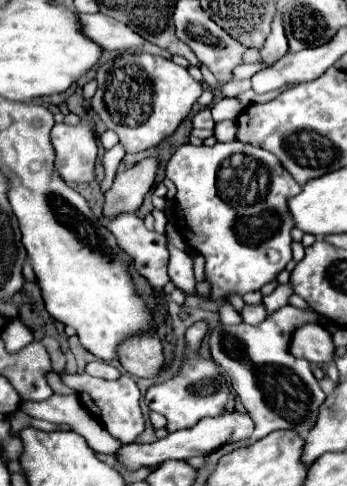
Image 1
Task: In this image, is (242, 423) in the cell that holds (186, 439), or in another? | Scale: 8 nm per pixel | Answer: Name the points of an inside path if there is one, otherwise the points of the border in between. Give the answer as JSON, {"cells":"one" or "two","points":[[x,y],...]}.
{"cells":"one","points":[[214,429]]}

